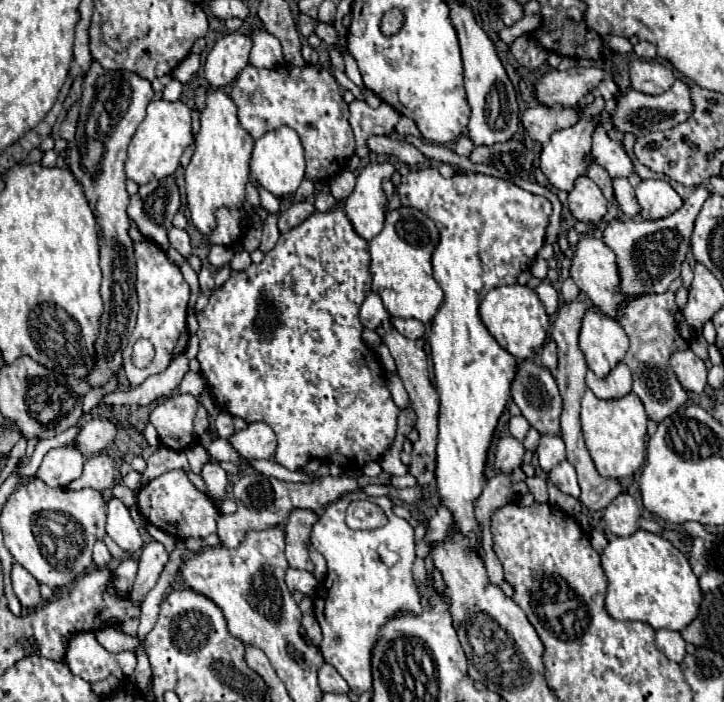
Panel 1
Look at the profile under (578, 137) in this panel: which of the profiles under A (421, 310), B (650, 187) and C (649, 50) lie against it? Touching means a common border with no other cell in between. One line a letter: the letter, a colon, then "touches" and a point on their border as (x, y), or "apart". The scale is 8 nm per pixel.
A: apart
B: apart
C: apart

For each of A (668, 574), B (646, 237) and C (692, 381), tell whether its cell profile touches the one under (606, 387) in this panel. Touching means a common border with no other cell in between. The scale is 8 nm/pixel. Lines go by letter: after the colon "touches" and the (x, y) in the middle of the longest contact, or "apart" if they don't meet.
A: apart
B: apart
C: apart

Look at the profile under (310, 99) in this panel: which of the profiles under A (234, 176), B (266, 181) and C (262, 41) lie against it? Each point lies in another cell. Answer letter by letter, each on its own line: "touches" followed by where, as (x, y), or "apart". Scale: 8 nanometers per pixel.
A: touches (238, 117)
B: touches (299, 139)
C: touches (266, 67)

